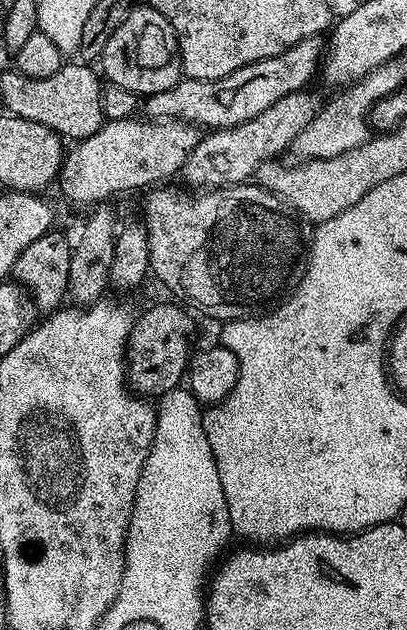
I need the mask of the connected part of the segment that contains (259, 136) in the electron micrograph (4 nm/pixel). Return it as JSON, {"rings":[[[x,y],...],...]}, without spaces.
{"rings":[[[300,89],[291,95],[283,95],[283,99],[278,99],[271,107],[267,107],[267,111],[255,115],[255,119],[247,119],[247,123],[239,123],[234,129],[206,132],[187,159],[183,170],[184,184],[194,185],[189,187],[197,191],[208,191],[248,182],[262,163],[280,158],[280,153],[292,146],[299,131],[303,131],[303,127],[315,119],[322,102],[317,101],[316,95],[309,92]]]}

